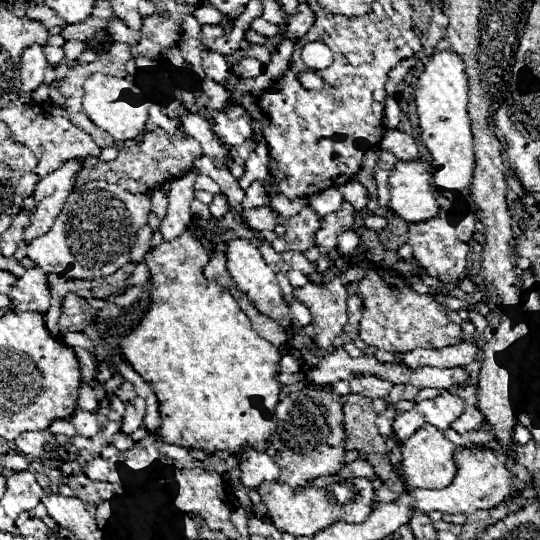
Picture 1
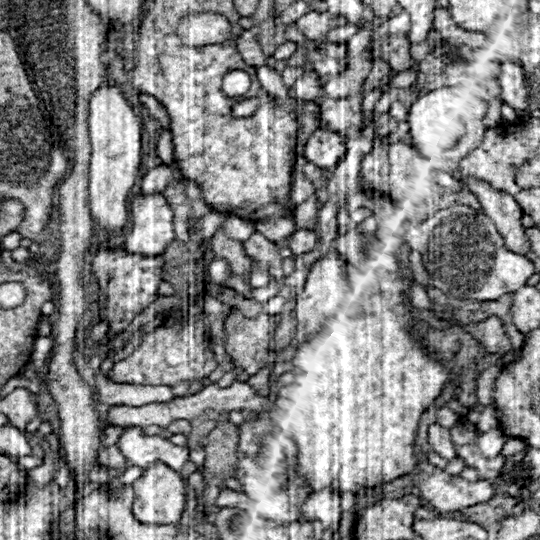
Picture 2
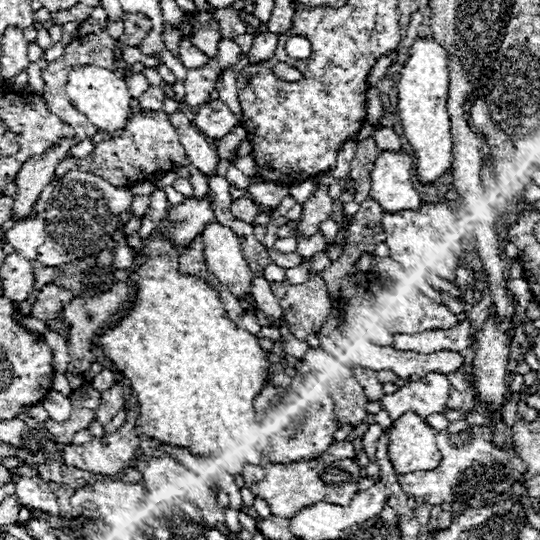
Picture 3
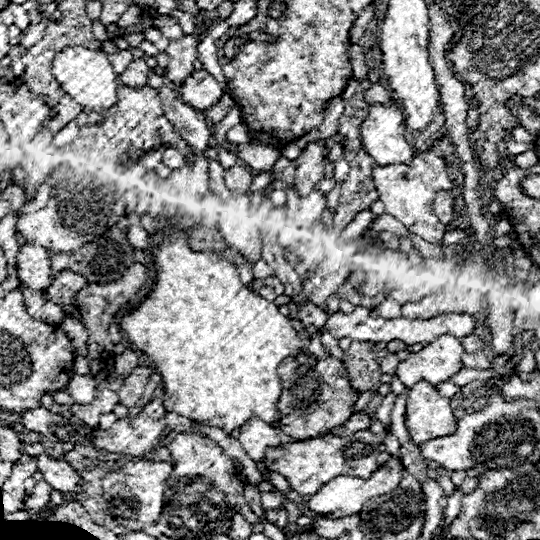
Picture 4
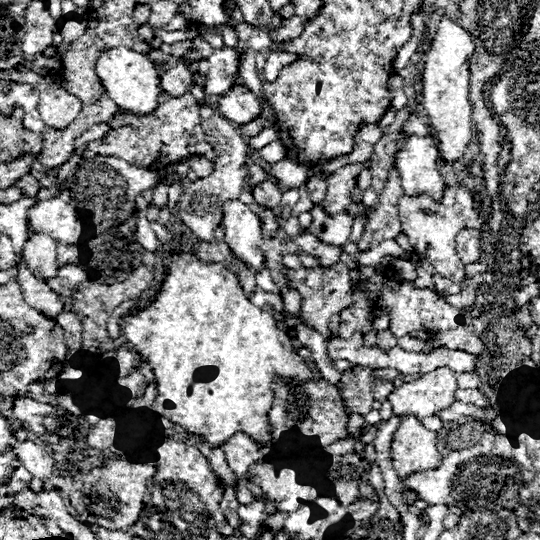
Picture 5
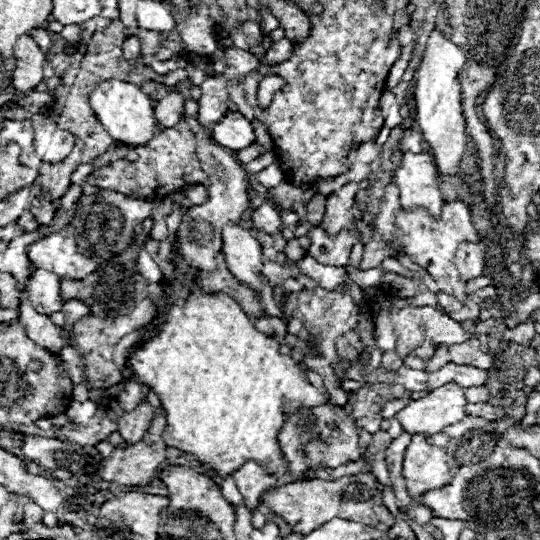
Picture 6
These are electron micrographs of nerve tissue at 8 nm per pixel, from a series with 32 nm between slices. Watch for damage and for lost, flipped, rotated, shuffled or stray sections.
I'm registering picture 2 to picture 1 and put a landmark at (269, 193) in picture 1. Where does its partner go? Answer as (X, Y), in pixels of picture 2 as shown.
(294, 217)

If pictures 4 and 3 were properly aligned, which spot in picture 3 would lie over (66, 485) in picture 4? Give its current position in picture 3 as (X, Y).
(34, 498)

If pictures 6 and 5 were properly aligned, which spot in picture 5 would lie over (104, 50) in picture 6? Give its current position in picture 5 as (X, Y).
(114, 17)

